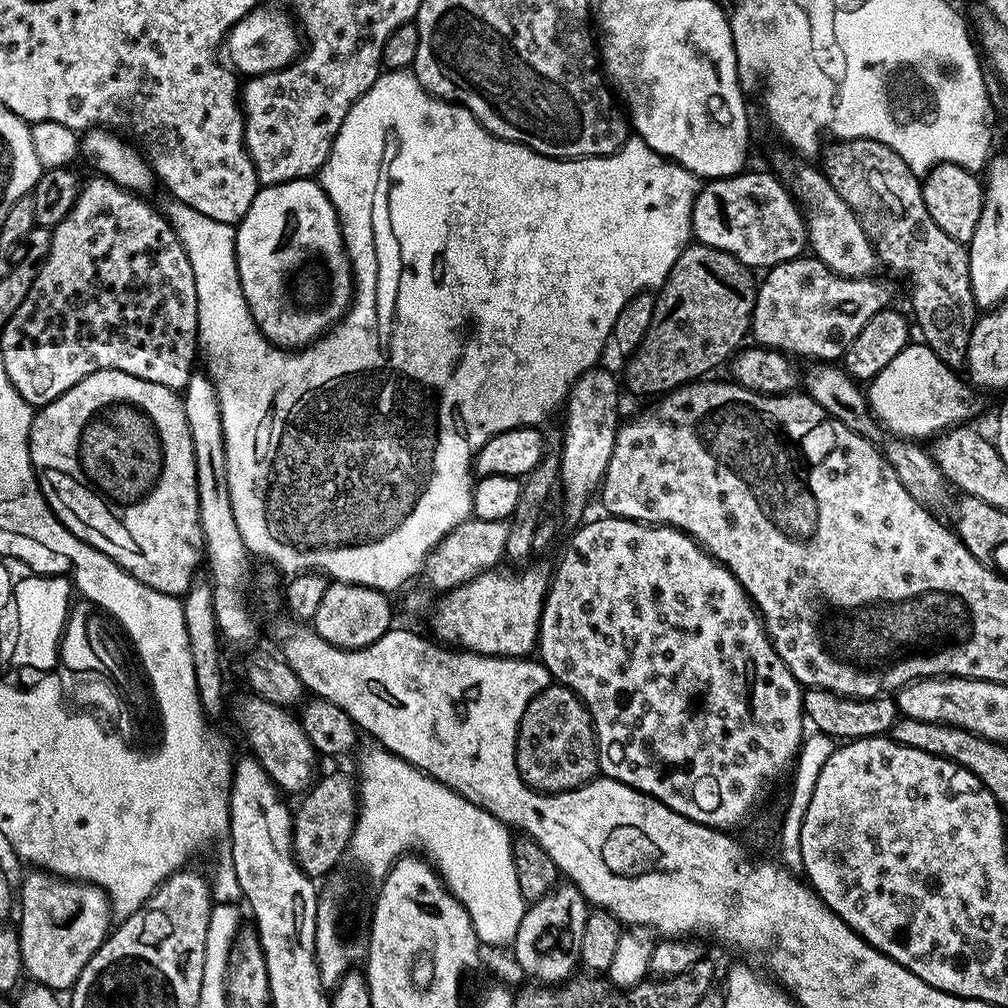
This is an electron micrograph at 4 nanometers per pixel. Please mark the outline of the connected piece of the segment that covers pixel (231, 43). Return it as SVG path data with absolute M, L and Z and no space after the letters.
M263 4L253 8L225 36L227 63L239 75L246 74L245 77L251 78L261 76L262 73L276 72L292 64L300 54L302 40L299 29L287 11L277 8L266 8Z

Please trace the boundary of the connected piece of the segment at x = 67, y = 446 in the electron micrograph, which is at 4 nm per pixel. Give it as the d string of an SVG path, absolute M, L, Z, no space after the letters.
M98 370L82 382L70 386L66 394L54 398L54 402L44 405L33 415L30 426L30 458L36 470L36 479L52 513L61 520L69 530L80 539L81 544L94 546L124 571L129 572L136 580L141 580L148 588L164 592L167 596L183 597L192 587L196 567L201 567L205 559L204 535L200 525L198 510L198 486L196 485L196 463L194 462L194 446L190 438L190 426L186 422L184 401L173 389L158 386L158 382L146 382L142 378L134 378L134 374L126 374L118 370Z

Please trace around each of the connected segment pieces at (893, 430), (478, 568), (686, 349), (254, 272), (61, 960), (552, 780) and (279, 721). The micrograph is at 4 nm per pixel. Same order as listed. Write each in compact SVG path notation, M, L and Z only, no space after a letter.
M909 342L867 385L869 409L891 435L924 442L927 436L935 437L961 422L971 421L971 416L978 415L984 408L983 402L975 396L977 393L956 376L959 375L942 363L927 344Z
M464 520L454 530L446 533L432 548L432 553L424 560L422 577L436 594L449 592L459 584L471 580L478 573L492 570L496 564L505 559L506 538L508 537L509 521L506 520Z
M699 242L689 243L658 290L654 318L650 322L650 330L646 330L646 338L642 338L635 352L627 357L628 365L624 368L624 376L622 372L623 387L627 391L629 388L636 396L659 398L665 392L672 392L683 384L691 384L715 373L712 371L723 360L724 363L731 361L737 349L750 336L758 287L757 277L752 276L755 276L753 269L738 262L738 258Z
M315 179L269 184L257 191L250 210L236 229L236 265L240 289L260 333L285 350L299 350L315 344L336 327L352 307L354 277L348 248L330 198Z
M32 870L18 884L18 916L19 912L20 949L27 979L53 990L71 989L114 924L112 902L97 884L66 880L43 870Z
M553 682L524 707L524 713L520 719L516 757L512 759L512 772L516 772L516 778L522 778L529 788L536 792L543 792L545 795L572 791L597 777L599 763L600 749L596 747L595 723L592 715L588 713L587 703L581 700L571 688L559 682Z
M255 694L240 696L231 701L230 716L236 719L244 740L249 744L251 755L266 770L266 774L275 782L281 793L307 793L314 784L312 775L316 772L318 754L314 746L310 746L310 738L306 738L306 730L302 730L299 719L287 707L280 707L274 702L263 700Z

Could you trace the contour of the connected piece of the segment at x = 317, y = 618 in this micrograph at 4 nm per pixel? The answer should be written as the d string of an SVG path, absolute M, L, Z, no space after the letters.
M329 583L326 594L322 594L322 602L318 602L318 610L311 620L311 627L326 642L339 648L365 648L382 634L393 627L392 604L387 595L377 588L367 588L361 584Z

